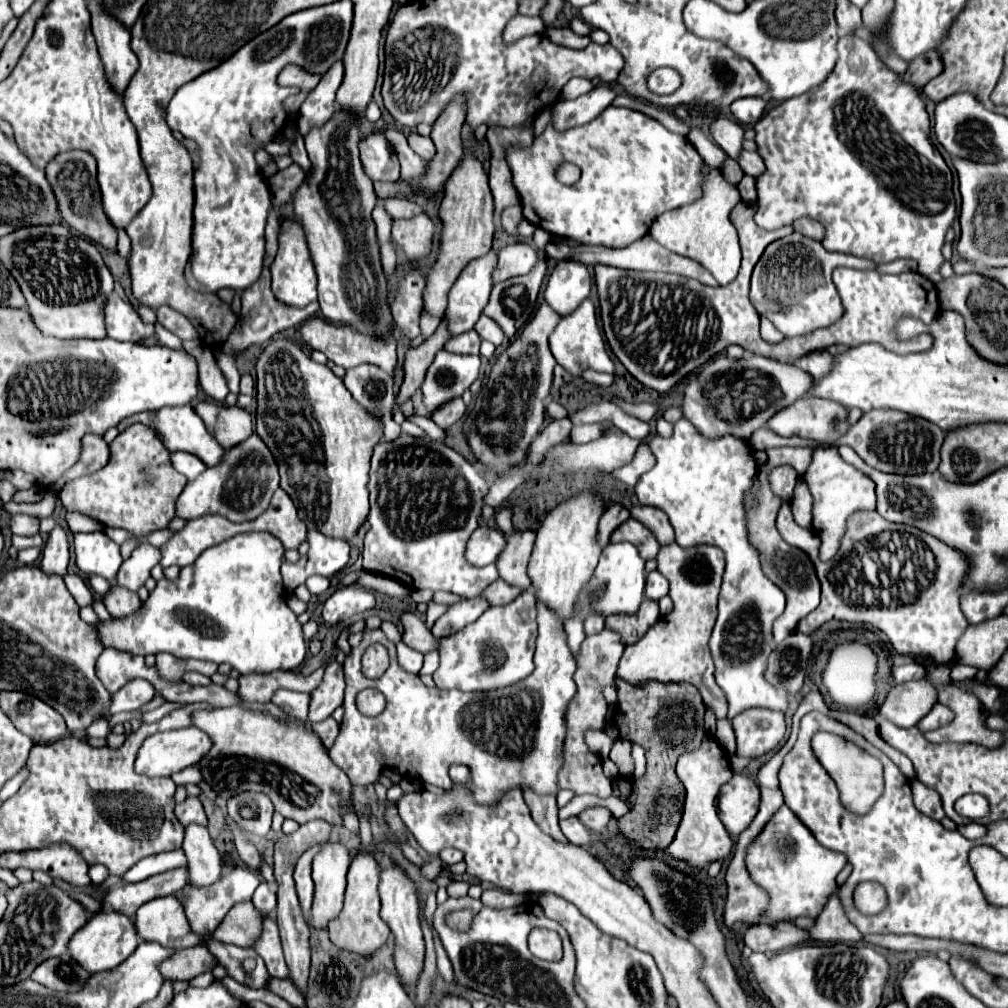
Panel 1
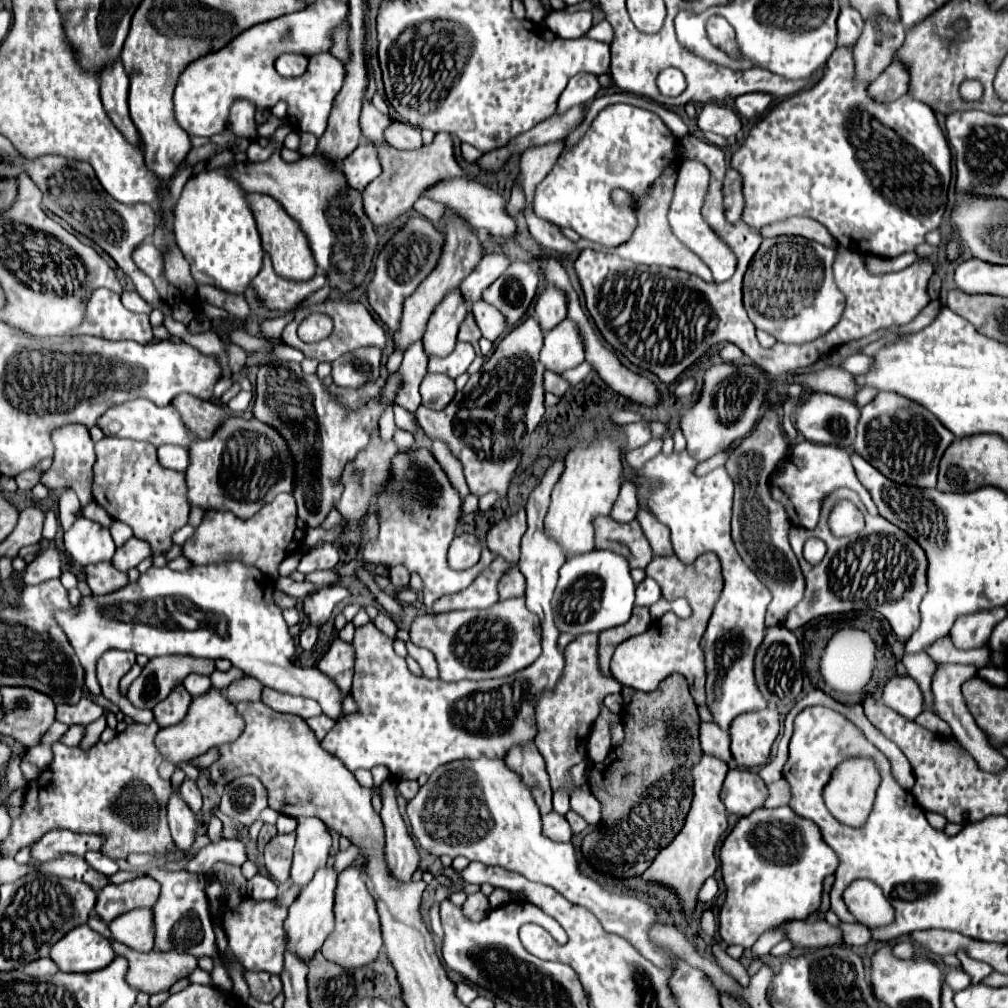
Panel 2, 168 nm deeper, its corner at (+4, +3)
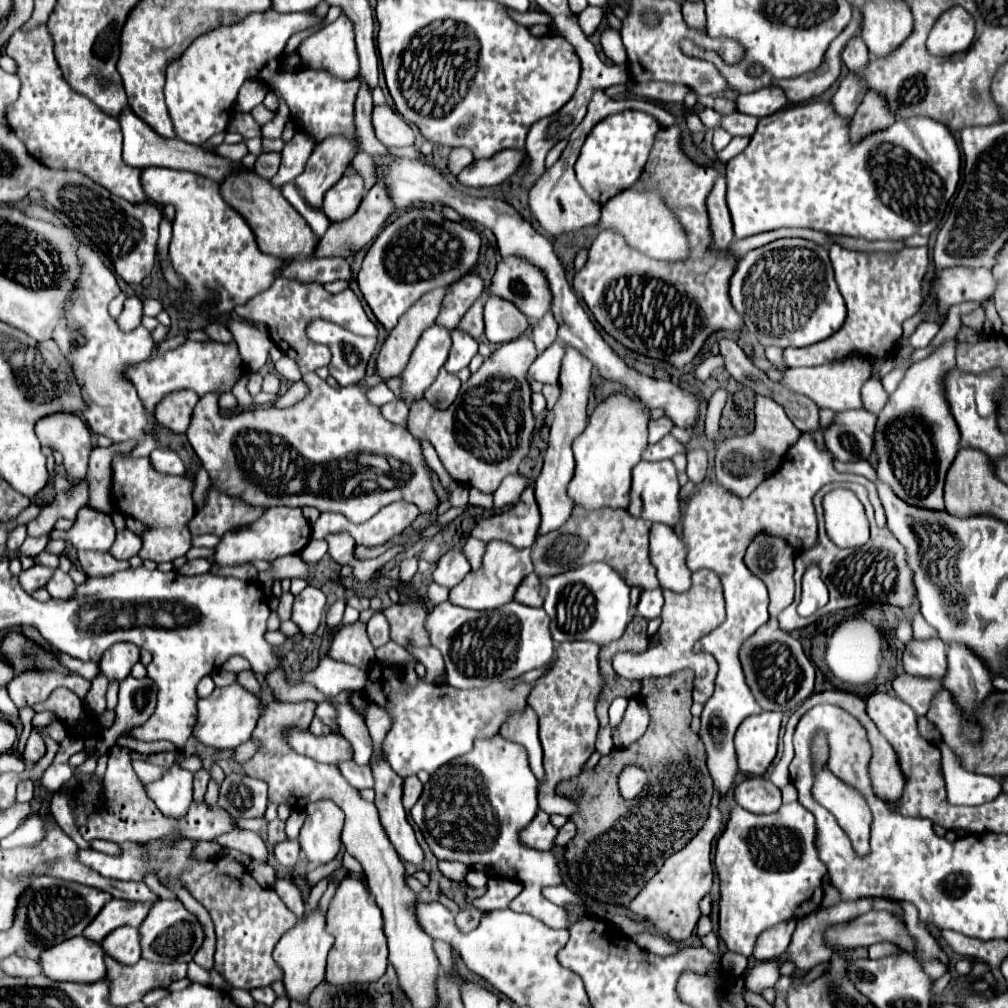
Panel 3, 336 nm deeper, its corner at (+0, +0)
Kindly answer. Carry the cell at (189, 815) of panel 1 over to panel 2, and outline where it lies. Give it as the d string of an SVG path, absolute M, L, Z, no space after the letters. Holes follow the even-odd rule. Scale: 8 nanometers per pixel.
M185 779L179 787L181 795L185 797L185 801L189 803L189 807L193 809L193 813L197 813L201 809L201 791L197 789L197 783L193 779Z

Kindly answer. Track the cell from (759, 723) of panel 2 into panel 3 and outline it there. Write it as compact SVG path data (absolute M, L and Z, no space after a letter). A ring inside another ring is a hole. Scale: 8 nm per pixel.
M761 712L749 716L741 722L735 734L735 750L739 760L739 770L761 776L777 754L781 714Z

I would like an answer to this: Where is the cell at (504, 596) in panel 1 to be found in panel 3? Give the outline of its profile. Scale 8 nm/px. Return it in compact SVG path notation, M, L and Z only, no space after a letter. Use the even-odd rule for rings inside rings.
M529 574L525 576L525 580L519 584L519 588L515 590L513 600L525 604L525 606L543 606L543 598L539 594L541 590L541 580L537 574Z

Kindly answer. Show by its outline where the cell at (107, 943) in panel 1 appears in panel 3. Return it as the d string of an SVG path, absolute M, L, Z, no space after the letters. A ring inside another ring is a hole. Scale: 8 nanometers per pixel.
M77 936L41 954L43 974L57 982L97 982L105 978L105 952L101 944Z

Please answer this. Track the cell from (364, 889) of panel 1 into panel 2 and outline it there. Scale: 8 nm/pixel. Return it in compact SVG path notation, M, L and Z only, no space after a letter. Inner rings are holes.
M349 865L343 873L339 873L333 913L335 913L335 929L321 947L323 957L347 969L365 967L371 961L375 961L383 945L381 929L379 929L379 915L375 909L375 901L369 897L369 891L365 887L365 875L359 867Z

